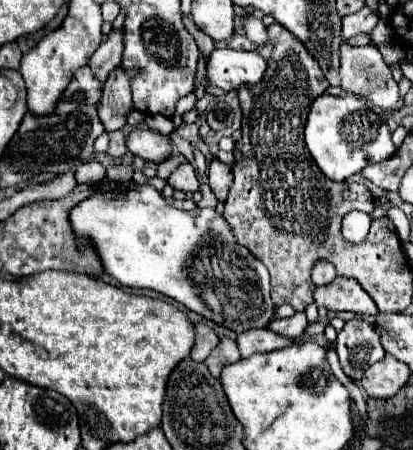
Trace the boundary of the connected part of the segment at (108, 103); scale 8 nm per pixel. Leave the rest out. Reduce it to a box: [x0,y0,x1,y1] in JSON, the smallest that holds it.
[98,68,132,130]

